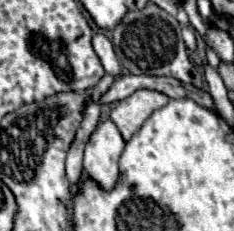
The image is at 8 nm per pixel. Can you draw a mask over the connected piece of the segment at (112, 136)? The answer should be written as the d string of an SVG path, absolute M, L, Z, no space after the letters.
M101 120L86 144L83 168L88 178L92 178L100 188L112 190L120 176L118 160L124 150L124 140L112 120Z

